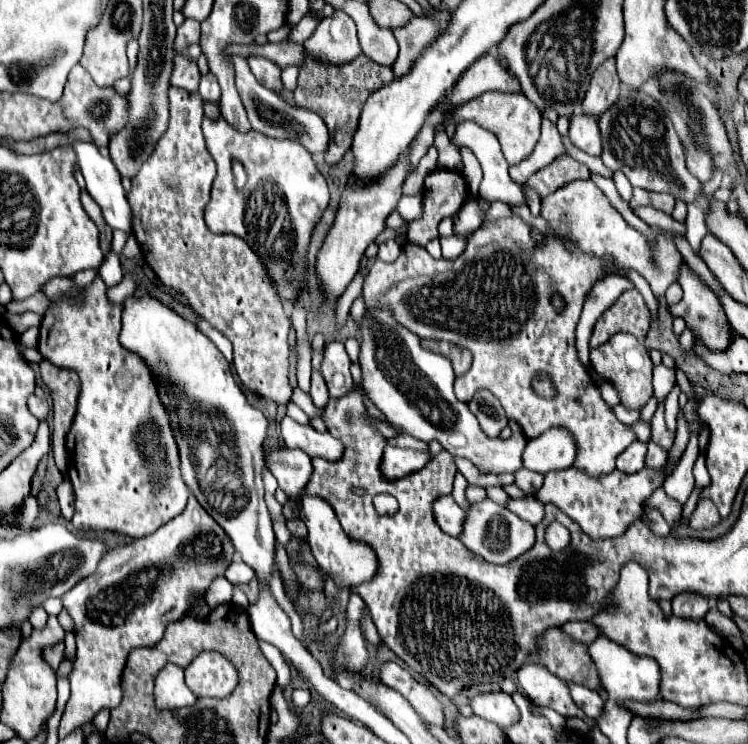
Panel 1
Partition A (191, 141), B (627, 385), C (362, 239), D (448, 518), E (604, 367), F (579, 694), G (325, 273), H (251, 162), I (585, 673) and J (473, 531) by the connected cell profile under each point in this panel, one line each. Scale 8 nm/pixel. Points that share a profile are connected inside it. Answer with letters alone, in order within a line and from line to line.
A
B E
C G
D
F
H
I
J

